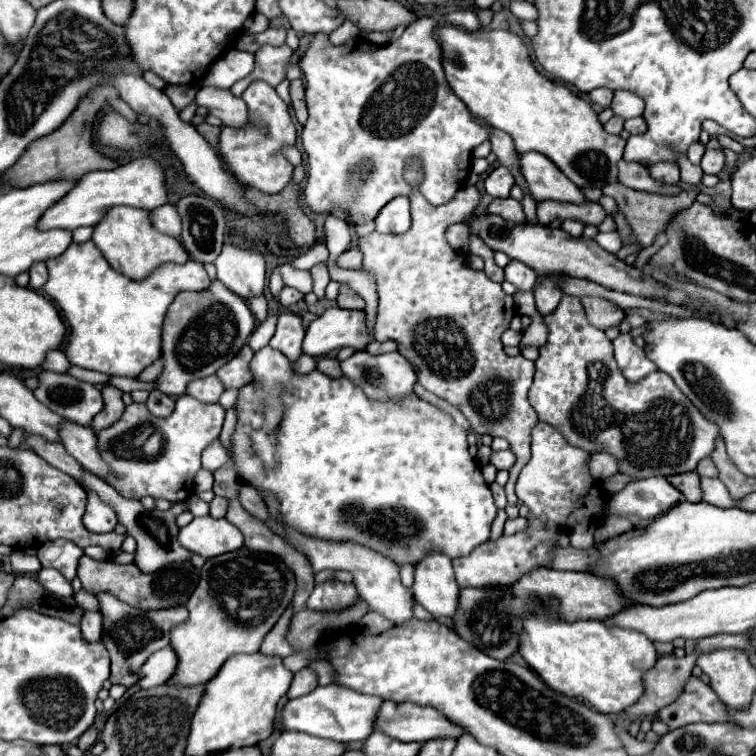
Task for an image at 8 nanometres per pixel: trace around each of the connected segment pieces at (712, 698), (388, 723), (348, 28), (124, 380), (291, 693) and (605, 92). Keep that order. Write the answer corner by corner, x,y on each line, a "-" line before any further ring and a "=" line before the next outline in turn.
690,677
680,697
664,707
658,713
670,729
684,727
688,723
712,723
712,721
730,721
726,715
726,705
716,697
710,685
702,683
698,677
=
384,701
376,715
376,729
398,741
424,743
424,741
428,741
428,737
460,737
460,729
456,729
456,725
452,725
446,717
440,717
440,713
436,713
436,709
416,705
410,701
404,701
404,703
=
345,19
344,23
336,31
329,35
329,40
334,45
340,45
357,37
359,34
360,30
356,27
356,25
=
112,377
110,381
114,387
120,387
122,391
130,393
135,390
153,391
156,389
154,382
141,382
138,379
130,379
130,377
=
300,669
298,673
294,673
294,679
292,679
290,689
288,689
288,697
294,699
300,695
306,695
314,687
316,687
316,675
310,669
=
598,87
598,89
592,89
592,91
590,91
592,103
602,105
602,107
608,107
608,105
612,103
612,97
614,97
614,93
612,93
608,87

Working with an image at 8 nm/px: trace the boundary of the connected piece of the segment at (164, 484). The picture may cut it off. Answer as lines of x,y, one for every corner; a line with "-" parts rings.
190,395
178,397
174,413
166,419
154,417
146,405
128,405
116,425
98,433
98,451
112,471
108,483
132,499
142,499
144,495
164,497
172,503
190,499
194,493
194,477
202,467
200,453
218,439
222,421
222,405
206,405

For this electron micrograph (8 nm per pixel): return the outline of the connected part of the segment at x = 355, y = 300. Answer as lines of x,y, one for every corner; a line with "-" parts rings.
342,285
340,295
338,295
336,301
342,309
360,309
360,311
364,309
364,299
360,295
356,295
354,291
350,291
346,285

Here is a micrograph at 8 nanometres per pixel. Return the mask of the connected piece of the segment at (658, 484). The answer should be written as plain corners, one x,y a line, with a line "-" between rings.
650,477
644,481
630,481
622,491
614,493
608,497
608,507
618,513
618,515
634,515
640,519
656,519
658,515
666,513
668,509
672,509
678,501
680,501
680,491
674,489
666,477

